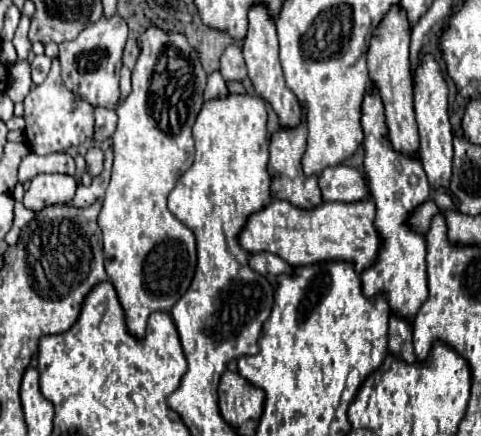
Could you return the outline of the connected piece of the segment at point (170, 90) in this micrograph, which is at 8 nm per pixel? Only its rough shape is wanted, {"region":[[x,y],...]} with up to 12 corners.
{"region":[[149,25],[117,107],[105,271],[143,337],[189,289],[197,241],[167,197],[207,73]]}

